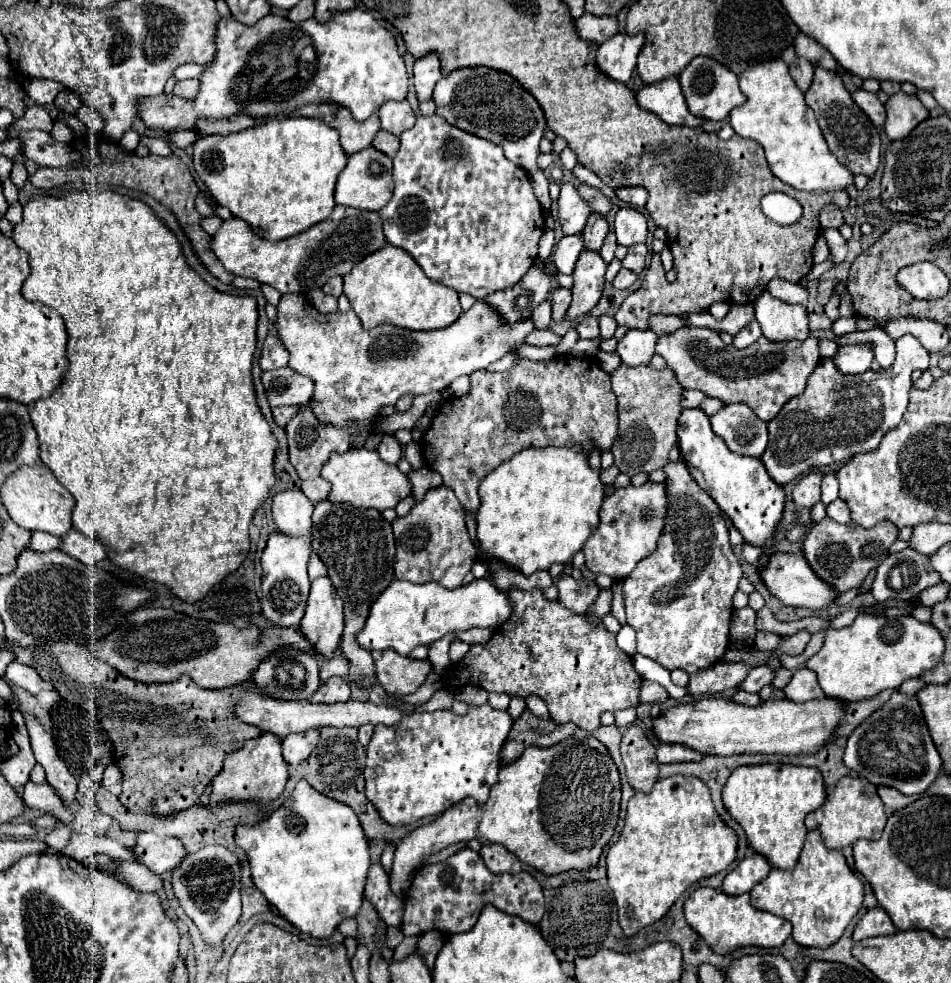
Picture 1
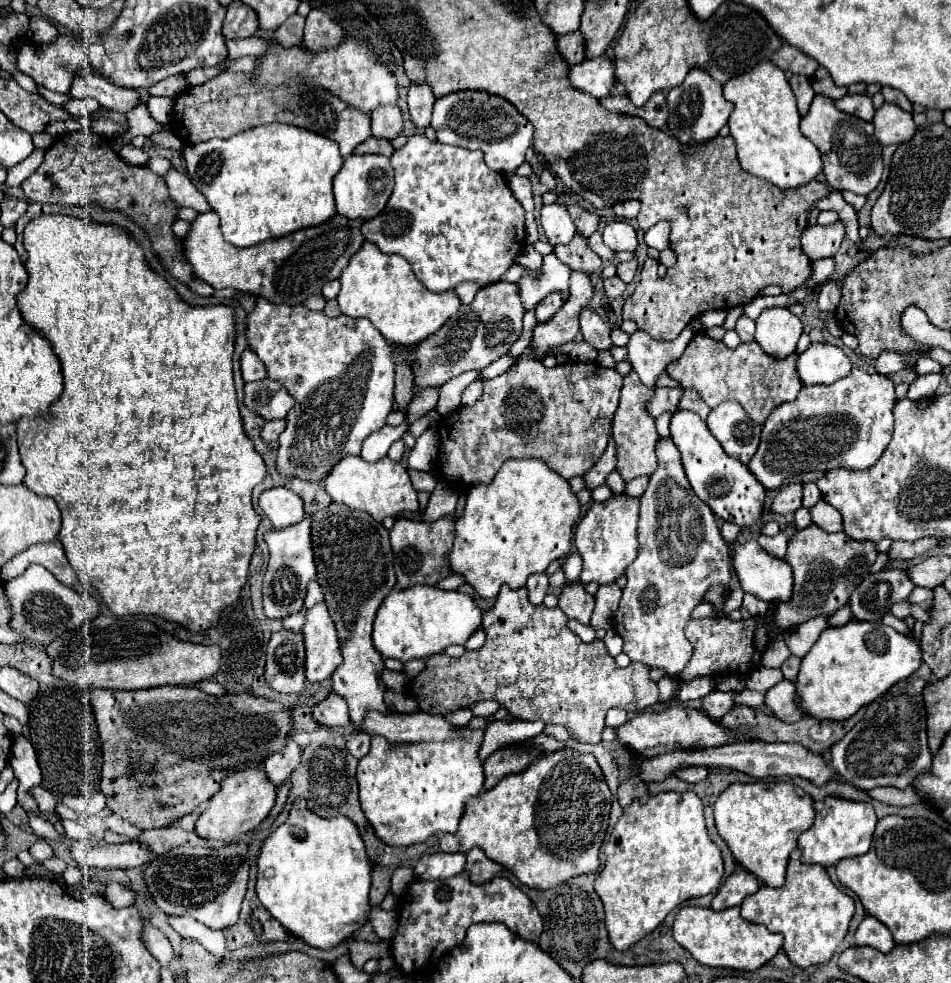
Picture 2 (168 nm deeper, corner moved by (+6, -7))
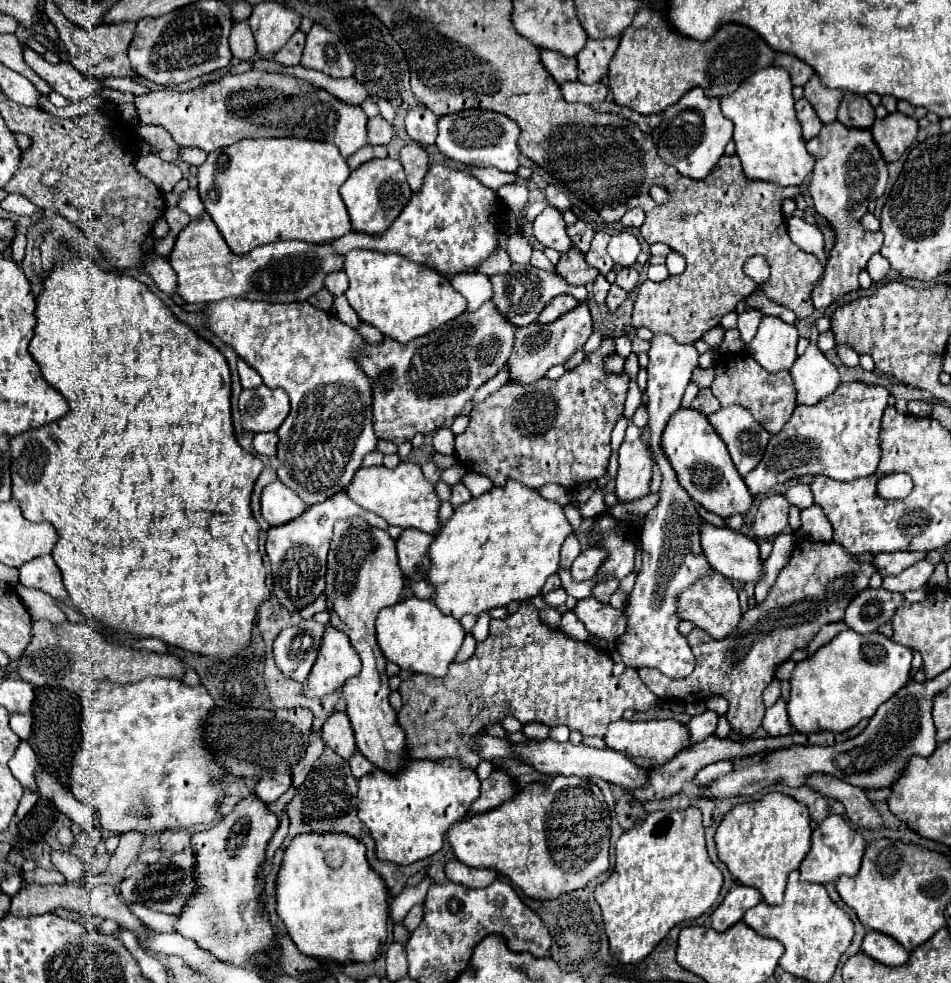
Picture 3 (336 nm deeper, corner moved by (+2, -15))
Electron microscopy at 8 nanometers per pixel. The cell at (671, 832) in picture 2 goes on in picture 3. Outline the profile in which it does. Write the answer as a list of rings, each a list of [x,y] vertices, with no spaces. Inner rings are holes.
[[[696,807],[684,811],[656,811],[650,813],[644,821],[636,823],[630,831],[622,833],[616,843],[616,865],[610,877],[596,887],[596,901],[602,909],[604,929],[610,939],[610,953],[616,961],[634,965],[646,959],[650,951],[668,935],[668,931],[684,921],[698,919],[704,915],[722,889],[722,873],[716,865],[710,863],[706,843],[704,843],[704,829],[702,829],[702,815]]]

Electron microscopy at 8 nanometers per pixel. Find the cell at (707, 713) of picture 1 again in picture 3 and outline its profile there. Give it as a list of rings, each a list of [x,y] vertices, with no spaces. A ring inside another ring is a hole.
[[[654,719],[654,721],[614,721],[608,725],[604,735],[604,743],[608,749],[624,753],[638,767],[654,767],[672,759],[682,749],[690,747],[690,737],[686,725],[674,719]]]

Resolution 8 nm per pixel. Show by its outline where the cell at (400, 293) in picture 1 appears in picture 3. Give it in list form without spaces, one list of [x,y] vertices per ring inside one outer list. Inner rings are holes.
[[[350,251],[344,255],[344,271],[350,279],[344,295],[360,321],[378,327],[382,335],[398,343],[422,337],[466,311],[466,299],[452,287],[450,279],[430,271],[430,267],[418,267],[398,253]]]

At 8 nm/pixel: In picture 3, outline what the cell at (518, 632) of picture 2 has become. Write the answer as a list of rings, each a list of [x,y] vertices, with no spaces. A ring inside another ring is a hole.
[[[522,603],[508,619],[490,621],[490,635],[478,643],[474,655],[466,663],[452,663],[446,679],[432,679],[428,675],[412,675],[400,683],[402,709],[398,711],[398,723],[406,733],[406,747],[412,759],[458,759],[462,767],[474,771],[484,761],[472,751],[470,741],[486,731],[486,727],[500,723],[504,717],[516,717],[520,723],[544,723],[546,727],[568,725],[582,735],[604,737],[606,727],[612,721],[622,719],[626,709],[648,711],[656,703],[652,691],[640,681],[636,669],[624,669],[620,677],[612,675],[612,657],[608,651],[600,651],[590,643],[574,641],[558,629],[550,629],[538,617],[532,603]]]

